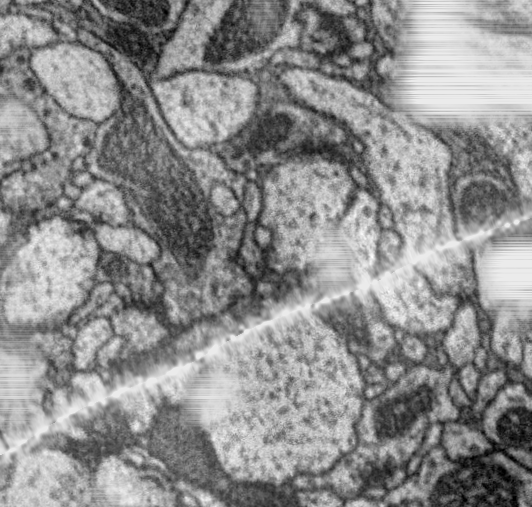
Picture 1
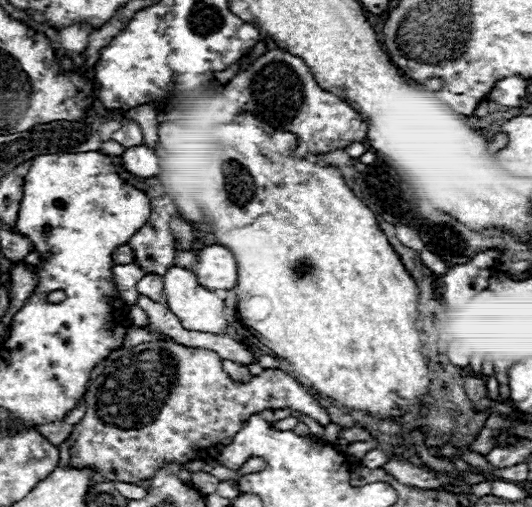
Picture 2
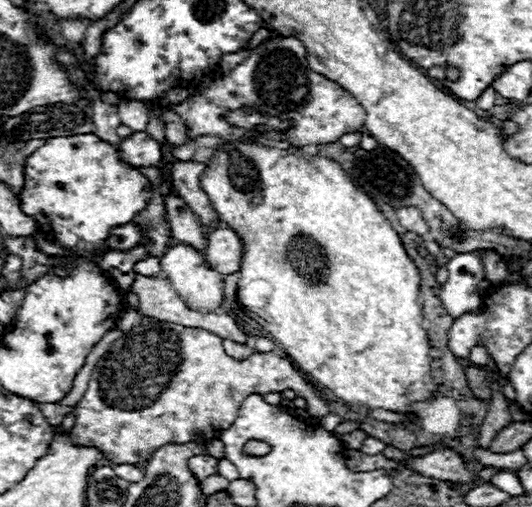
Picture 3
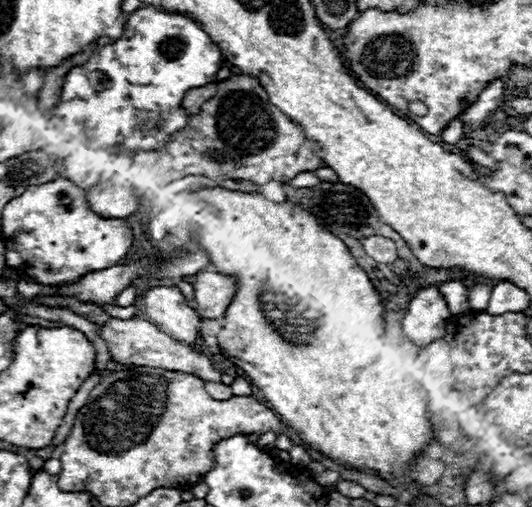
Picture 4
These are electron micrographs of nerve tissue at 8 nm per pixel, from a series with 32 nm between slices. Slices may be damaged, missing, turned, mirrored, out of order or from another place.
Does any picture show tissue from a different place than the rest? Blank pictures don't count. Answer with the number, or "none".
1

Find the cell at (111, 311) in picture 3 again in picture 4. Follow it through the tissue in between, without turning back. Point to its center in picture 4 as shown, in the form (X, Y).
(24, 407)

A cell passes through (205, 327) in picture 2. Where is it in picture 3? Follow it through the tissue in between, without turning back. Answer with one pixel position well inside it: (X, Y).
(190, 273)

